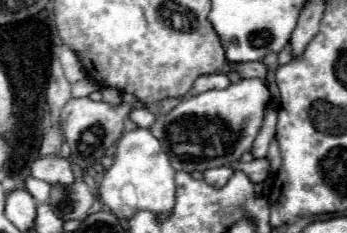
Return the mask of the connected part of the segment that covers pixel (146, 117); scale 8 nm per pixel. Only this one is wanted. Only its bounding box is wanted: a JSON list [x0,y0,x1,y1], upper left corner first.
[130,108,156,128]

